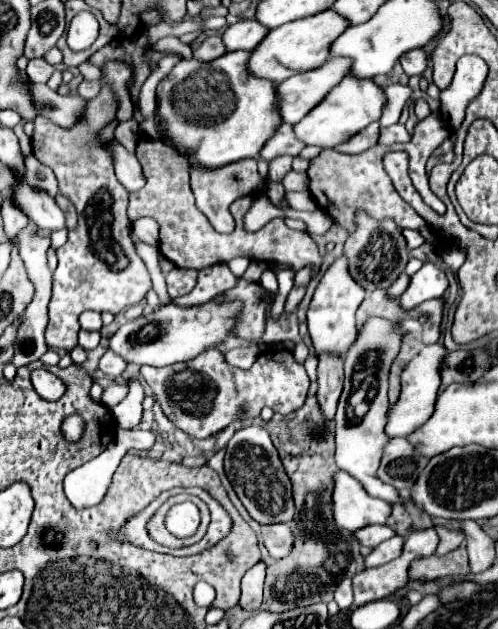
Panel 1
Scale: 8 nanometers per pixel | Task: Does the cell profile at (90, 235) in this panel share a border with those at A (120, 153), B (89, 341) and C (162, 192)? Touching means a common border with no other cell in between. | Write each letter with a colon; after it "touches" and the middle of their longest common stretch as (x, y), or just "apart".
A: touches (115, 171)
B: touches (77, 337)
C: touches (126, 209)

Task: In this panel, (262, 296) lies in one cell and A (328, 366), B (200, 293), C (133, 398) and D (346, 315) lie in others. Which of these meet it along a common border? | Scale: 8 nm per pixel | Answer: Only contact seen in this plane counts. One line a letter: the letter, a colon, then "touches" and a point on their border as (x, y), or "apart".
A: apart
B: touches (225, 290)
C: apart
D: apart

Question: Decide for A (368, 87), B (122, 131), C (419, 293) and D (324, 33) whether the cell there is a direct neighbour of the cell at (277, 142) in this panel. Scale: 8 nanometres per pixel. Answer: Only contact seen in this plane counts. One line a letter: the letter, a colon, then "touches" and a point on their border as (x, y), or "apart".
A: touches (297, 137)
B: apart
C: apart
D: apart

